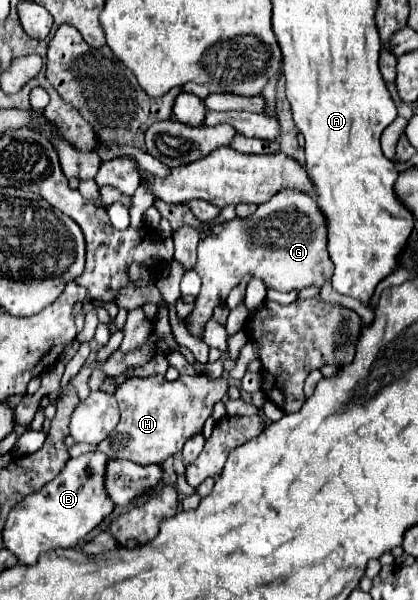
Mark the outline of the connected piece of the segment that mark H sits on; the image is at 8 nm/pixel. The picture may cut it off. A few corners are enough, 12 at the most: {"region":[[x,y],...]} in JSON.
{"region":[[129,378],[107,458],[161,464],[203,430],[225,378]]}

